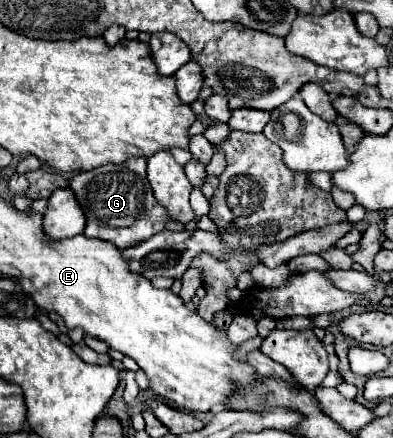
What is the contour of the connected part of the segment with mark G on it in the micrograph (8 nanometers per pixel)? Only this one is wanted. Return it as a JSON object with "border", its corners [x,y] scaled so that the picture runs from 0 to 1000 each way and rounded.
{"border":[[[323,361],[313,374],[267,374],[226,393],[196,393],[176,429],[186,434],[201,470],[216,484],[216,539],[288,553],[303,571],[379,548],[389,534],[420,525],[430,507],[425,479],[394,457],[384,420],[369,397],[374,361]]]}

